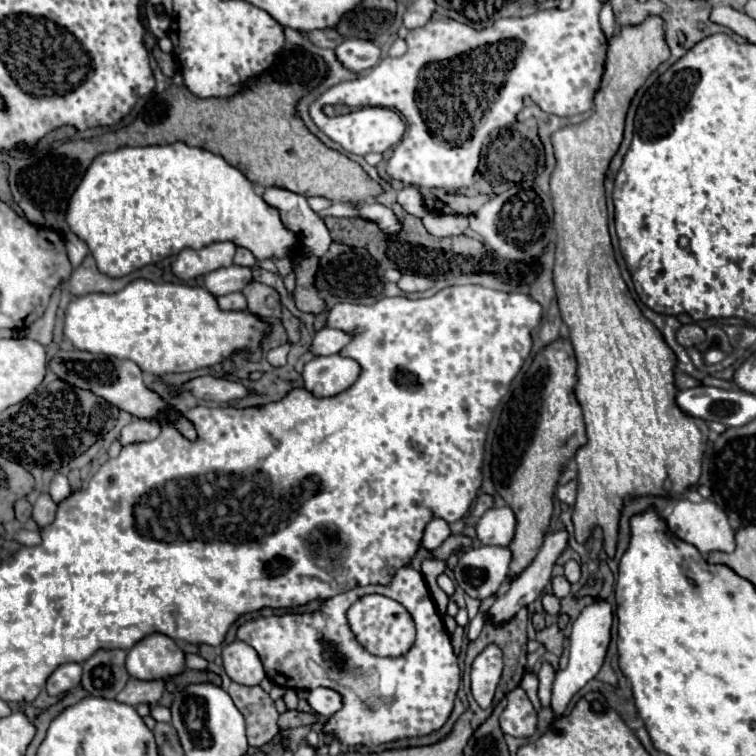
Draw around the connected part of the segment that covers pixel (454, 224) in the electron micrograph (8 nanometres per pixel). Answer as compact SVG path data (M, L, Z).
M426 213L422 217L424 227L436 235L436 237L448 237L448 235L462 235L470 225L464 215L442 215L442 213Z

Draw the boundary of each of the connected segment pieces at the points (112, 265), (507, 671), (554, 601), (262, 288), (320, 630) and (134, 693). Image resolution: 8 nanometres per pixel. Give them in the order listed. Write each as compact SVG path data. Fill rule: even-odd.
M182 141L164 147L122 147L98 155L70 199L66 221L88 243L98 269L110 277L128 275L186 247L202 249L216 241L232 241L238 247L246 247L258 261L292 257L300 247L300 237L282 223L280 211L268 205L236 167L228 165L220 155Z
M520 609L518 615L500 627L494 627L490 623L484 625L480 633L480 641L470 641L466 651L466 669L470 669L470 663L476 659L478 653L482 653L490 643L496 643L504 653L504 673L502 681L498 685L496 701L506 695L506 691L512 691L520 685L522 675L526 671L526 609Z
M546 593L542 597L542 605L544 605L544 611L548 615L558 615L560 613L560 599L556 595L552 595L552 593Z
M252 281L250 285L244 287L242 291L248 299L248 309L260 317L276 317L280 319L282 317L282 303L280 303L280 295L276 289L264 285L264 283L258 283L258 281Z
M402 567L402 569L398 569L390 585L354 587L354 589L342 593L342 595L336 595L334 599L328 599L326 603L322 603L320 611L316 611L316 613L304 613L304 615L282 615L282 617L260 617L260 619L256 619L256 621L250 621L250 623L246 623L246 625L242 625L242 627L238 629L238 639L244 641L244 643L248 643L250 647L256 649L256 653L258 653L258 657L260 657L264 669L266 669L266 675L268 675L268 679L270 679L272 683L276 683L276 685L280 685L280 687L284 687L284 689L318 689L318 687L326 687L326 689L332 689L332 691L340 693L340 697L342 697L342 709L340 709L338 713L334 713L334 715L324 723L324 735L334 735L342 745L348 745L348 747L354 747L354 745L376 747L376 745L392 743L392 741L398 741L398 739L424 737L424 735L430 735L430 733L442 729L442 727L446 725L446 721L448 721L452 709L454 709L454 699L456 699L456 695L458 695L458 687L460 687L460 669L458 669L458 659L456 659L456 655L454 655L454 651L452 651L450 635L446 633L446 627L444 627L444 623L442 623L442 619L440 619L440 613L438 613L438 609L436 609L436 605L434 605L434 601L432 601L432 597L430 597L430 591L428 591L428 585L426 585L422 573L416 571L416 569L412 569L412 567ZM370 593L380 593L380 595L386 595L386 597L390 597L390 599L402 603L402 605L408 609L408 613L414 617L414 623L416 623L416 643L410 647L408 653L400 655L398 659L394 659L394 657L378 657L378 655L370 655L370 653L364 649L364 645L360 645L360 643L356 641L356 637L352 635L352 631L350 631L350 625L348 625L348 619L346 619L348 609L350 609L360 597L370 595Z
M130 679L126 687L116 695L116 701L128 703L128 705L140 705L146 703L154 707L164 691L164 681L140 681L140 679Z

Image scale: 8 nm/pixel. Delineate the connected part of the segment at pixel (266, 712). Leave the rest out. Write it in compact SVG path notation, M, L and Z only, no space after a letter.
M232 683L228 689L234 705L246 719L246 735L250 747L264 747L278 735L278 711L270 695L262 687L246 687Z

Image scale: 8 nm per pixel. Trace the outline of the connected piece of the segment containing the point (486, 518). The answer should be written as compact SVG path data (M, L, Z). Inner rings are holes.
M494 507L486 511L478 525L476 535L484 545L502 545L508 547L516 533L516 517L510 507Z

